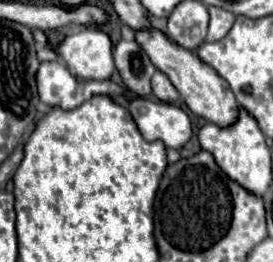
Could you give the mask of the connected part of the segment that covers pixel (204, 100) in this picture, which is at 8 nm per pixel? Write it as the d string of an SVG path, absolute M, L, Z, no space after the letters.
M153 29L153 31L137 31L135 39L147 51L153 65L171 79L171 83L181 93L187 107L197 117L203 117L205 121L209 121L209 123L213 123L217 127L231 127L231 125L237 123L239 105L235 101L233 91L229 89L229 83L225 79L221 79L209 65L205 65L197 57L195 51L187 51L187 49L171 43L171 39L167 35L163 35L161 31L157 31L157 29Z

